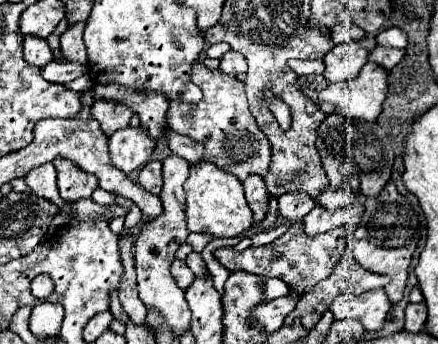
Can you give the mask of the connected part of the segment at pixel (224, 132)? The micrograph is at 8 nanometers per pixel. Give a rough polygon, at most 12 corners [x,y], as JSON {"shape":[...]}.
{"shape":[[192,65],[204,97],[174,105],[170,127],[204,145],[204,159],[264,177],[270,141],[244,85]]}

